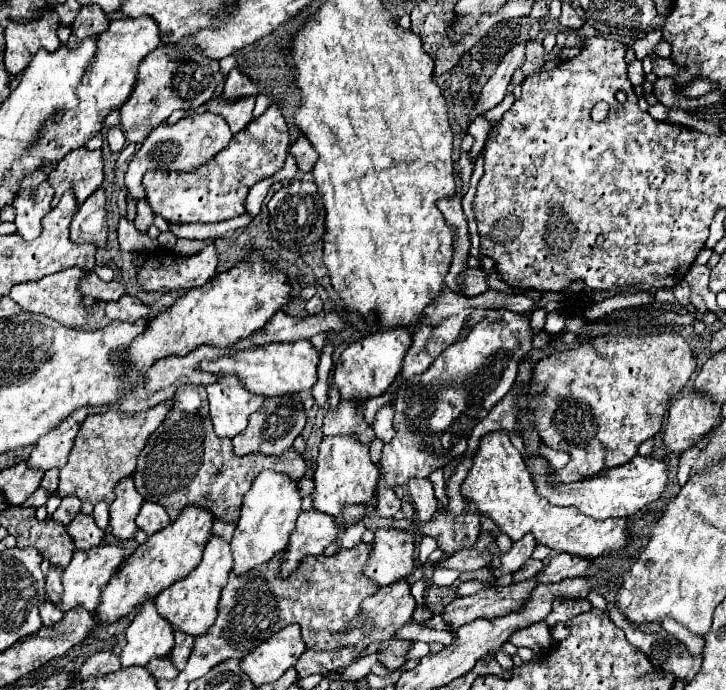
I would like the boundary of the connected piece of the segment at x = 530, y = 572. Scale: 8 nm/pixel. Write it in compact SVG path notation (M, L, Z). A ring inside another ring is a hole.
M529 558L515 574L513 574L513 582L523 582L523 580L527 580L527 578L531 578L531 576L535 576L537 572L541 572L541 568L543 568L545 564L541 562L541 560L535 560L535 558Z

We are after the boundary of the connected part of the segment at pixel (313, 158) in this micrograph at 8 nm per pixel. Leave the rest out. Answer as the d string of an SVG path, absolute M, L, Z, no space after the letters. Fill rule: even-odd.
M299 134L297 142L289 148L289 152L297 158L297 166L301 172L311 172L315 162L317 162L317 152L313 152L313 146L309 144L309 140L305 140L305 136Z

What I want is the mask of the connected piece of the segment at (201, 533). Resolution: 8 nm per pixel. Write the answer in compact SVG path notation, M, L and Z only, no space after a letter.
M185 508L185 512L179 512L175 522L149 536L147 542L121 564L117 574L113 574L113 580L109 580L101 592L101 604L95 610L95 614L99 614L99 622L115 622L117 618L129 614L135 606L143 604L145 598L157 596L175 580L185 578L187 572L201 562L203 548L211 538L211 526L213 516L209 516L205 508Z

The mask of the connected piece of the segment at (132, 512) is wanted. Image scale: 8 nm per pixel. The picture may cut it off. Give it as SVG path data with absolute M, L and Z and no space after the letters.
M127 476L125 480L119 480L117 488L115 488L115 502L111 504L109 512L111 512L111 532L119 538L119 540L129 540L135 536L137 524L135 524L135 516L143 504L143 498L139 492L135 492L135 484L133 484L133 476Z

